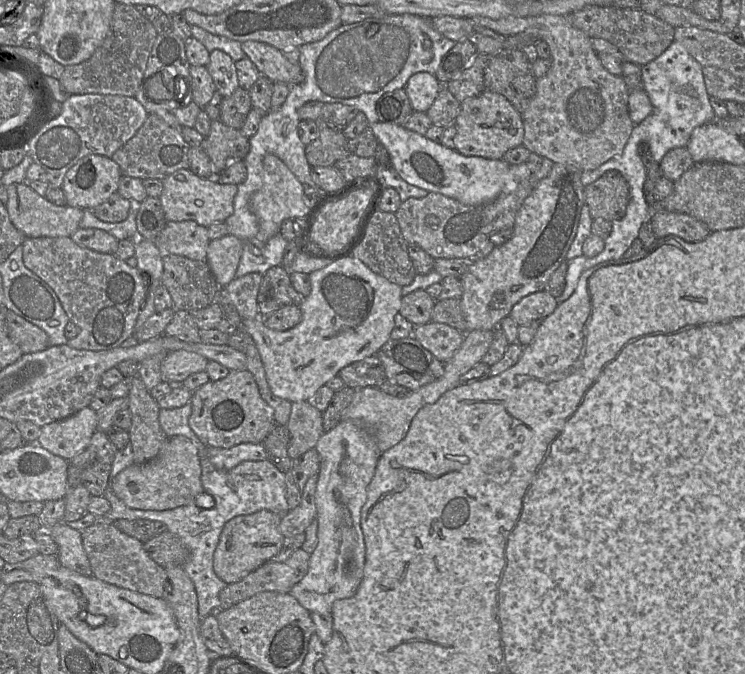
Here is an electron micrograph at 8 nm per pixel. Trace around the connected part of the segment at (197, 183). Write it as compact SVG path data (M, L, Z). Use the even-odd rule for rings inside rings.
M179 169L162 180L161 201L166 221L192 220L201 226L209 227L224 223L234 212L234 198L237 185L221 184L215 178L205 179L195 175L190 169Z

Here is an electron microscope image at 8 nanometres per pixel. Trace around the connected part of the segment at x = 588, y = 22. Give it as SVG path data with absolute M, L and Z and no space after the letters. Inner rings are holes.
M588 6L569 14L567 18L572 26L590 38L600 38L612 43L628 62L641 67L660 56L674 41L675 27L641 9Z

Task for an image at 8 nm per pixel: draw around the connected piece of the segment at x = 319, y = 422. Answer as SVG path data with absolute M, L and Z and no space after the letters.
M308 401L291 403L286 426L290 433L288 456L295 459L316 447L318 439L324 433L323 412Z

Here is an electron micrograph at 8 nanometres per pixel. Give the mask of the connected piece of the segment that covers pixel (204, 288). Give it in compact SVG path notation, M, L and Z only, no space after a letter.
M163 254L161 284L169 292L174 310L195 311L218 301L218 285L208 263L175 254Z

